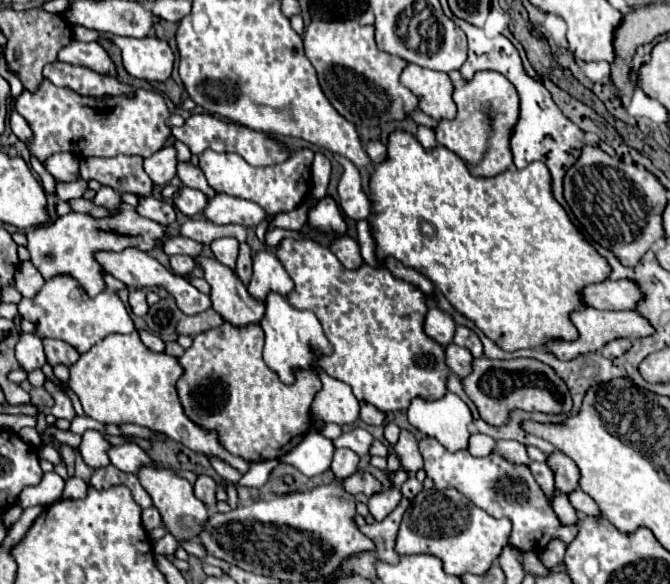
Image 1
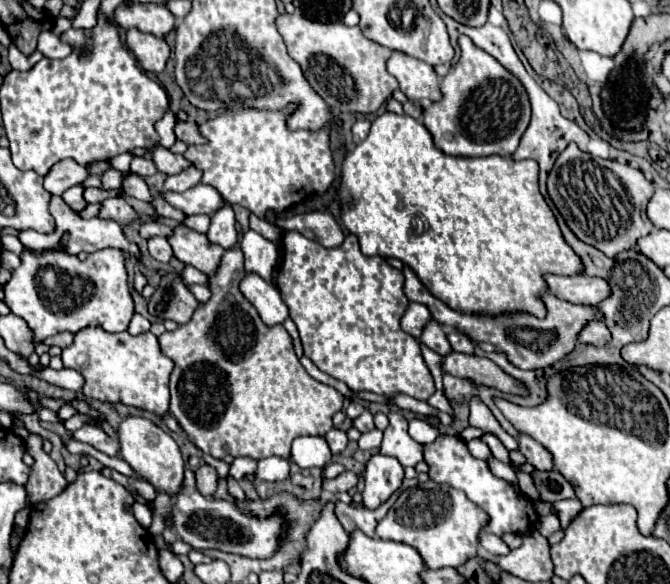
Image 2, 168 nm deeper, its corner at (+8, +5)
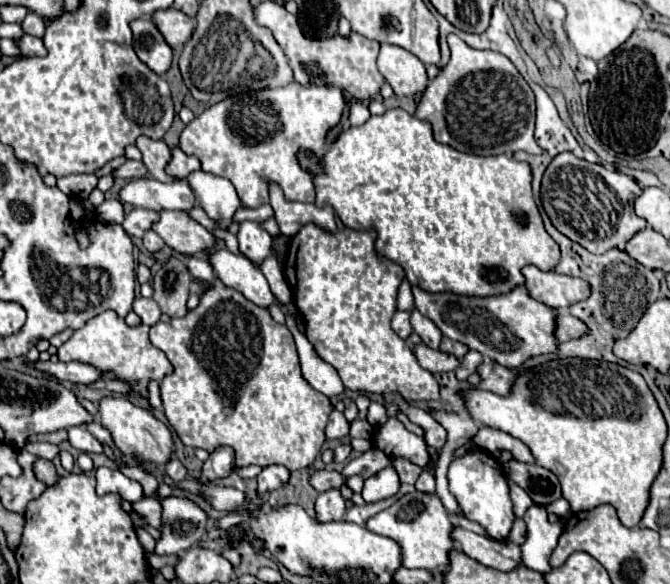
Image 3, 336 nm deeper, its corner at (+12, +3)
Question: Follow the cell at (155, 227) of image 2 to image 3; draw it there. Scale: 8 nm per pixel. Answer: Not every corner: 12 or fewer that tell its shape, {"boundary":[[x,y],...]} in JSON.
{"boundary":[[134,208],[122,228],[142,238],[158,222],[158,212]]}

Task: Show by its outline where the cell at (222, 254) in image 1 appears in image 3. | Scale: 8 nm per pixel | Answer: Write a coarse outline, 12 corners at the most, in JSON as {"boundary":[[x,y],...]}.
{"boundary":[[190,174],[198,204],[226,230],[240,208],[226,178]]}

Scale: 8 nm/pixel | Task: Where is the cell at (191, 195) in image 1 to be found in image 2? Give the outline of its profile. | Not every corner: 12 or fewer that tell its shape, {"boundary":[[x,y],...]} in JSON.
{"boundary":[[188,166],[168,176],[164,190],[184,192],[200,182],[200,170]]}

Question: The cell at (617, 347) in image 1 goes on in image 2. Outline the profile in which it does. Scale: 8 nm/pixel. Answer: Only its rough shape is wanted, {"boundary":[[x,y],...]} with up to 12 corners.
{"boundary":[[592,320],[578,342],[606,346],[610,332],[604,322]]}

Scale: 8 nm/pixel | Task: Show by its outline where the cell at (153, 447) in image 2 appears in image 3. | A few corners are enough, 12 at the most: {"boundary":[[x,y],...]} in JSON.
{"boundary":[[126,398],[100,402],[102,426],[124,456],[164,466],[170,430]]}

